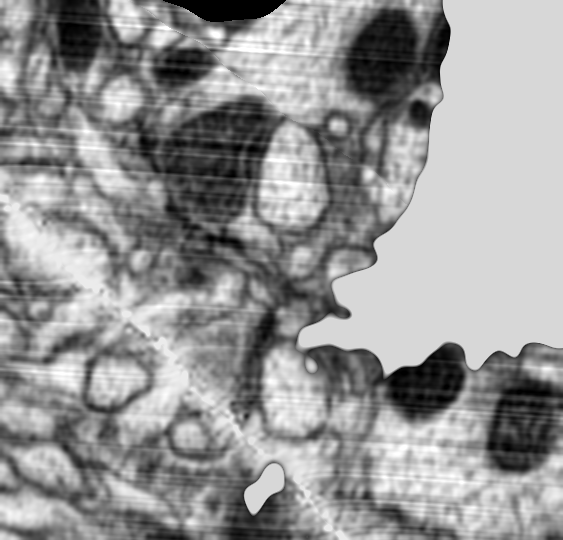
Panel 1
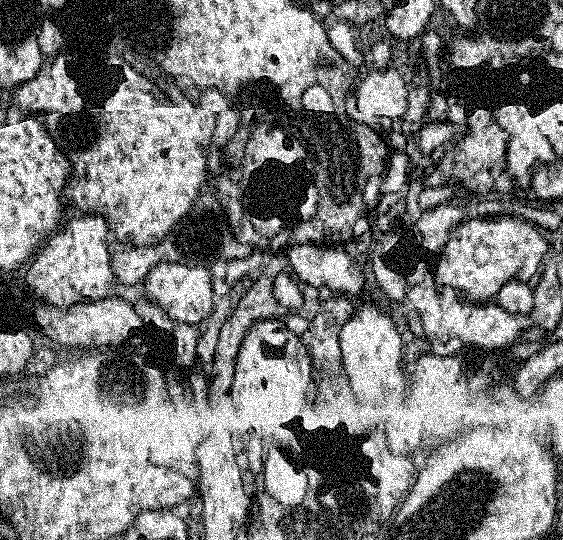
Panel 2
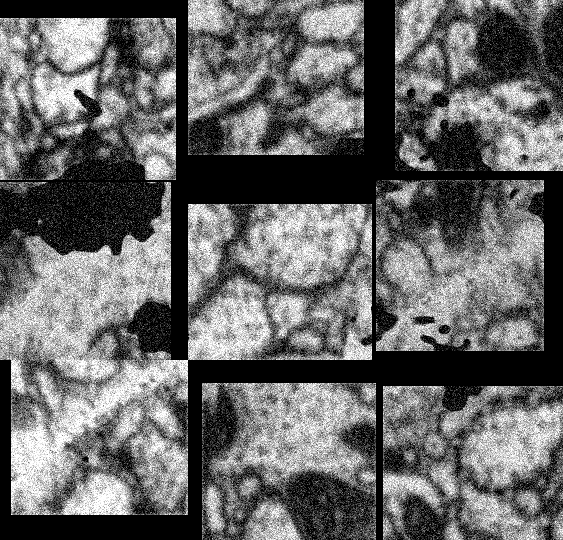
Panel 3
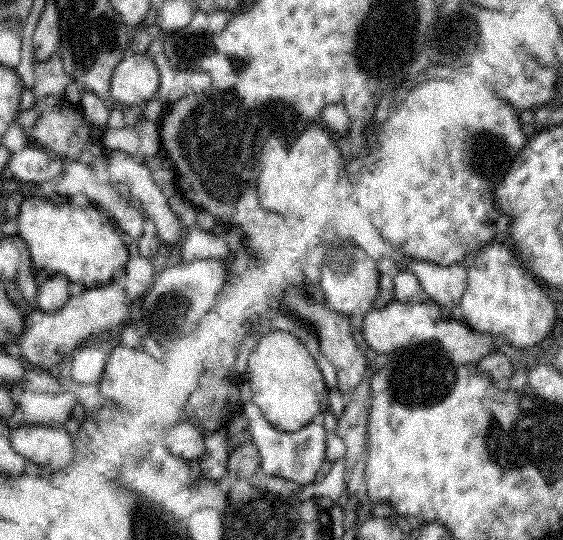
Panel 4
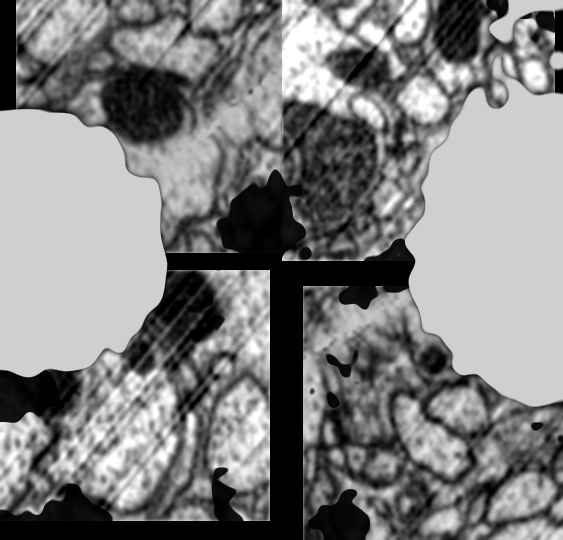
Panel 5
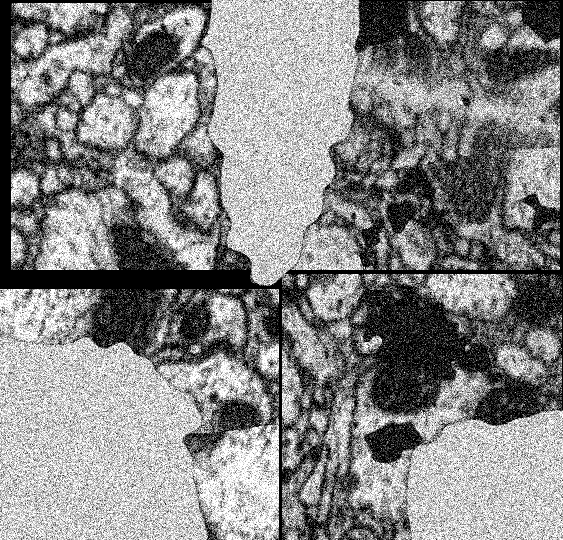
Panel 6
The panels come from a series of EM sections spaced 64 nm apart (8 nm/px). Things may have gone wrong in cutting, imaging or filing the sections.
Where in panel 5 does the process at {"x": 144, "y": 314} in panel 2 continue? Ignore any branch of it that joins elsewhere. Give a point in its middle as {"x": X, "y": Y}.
{"x": 134, "y": 10}

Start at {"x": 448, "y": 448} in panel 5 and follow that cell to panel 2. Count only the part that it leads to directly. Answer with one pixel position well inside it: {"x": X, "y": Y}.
{"x": 372, "y": 350}

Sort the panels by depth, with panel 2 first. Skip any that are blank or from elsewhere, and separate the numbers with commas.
2, 6, 4, 3, 1, 5

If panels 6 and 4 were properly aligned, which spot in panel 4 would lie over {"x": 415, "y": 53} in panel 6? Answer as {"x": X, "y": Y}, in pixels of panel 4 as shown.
{"x": 103, "y": 29}

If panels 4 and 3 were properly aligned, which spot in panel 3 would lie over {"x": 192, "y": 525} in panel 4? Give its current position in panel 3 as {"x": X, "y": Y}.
{"x": 168, "y": 164}

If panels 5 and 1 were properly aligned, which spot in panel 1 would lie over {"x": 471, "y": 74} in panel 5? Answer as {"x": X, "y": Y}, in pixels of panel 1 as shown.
{"x": 67, "y": 75}

